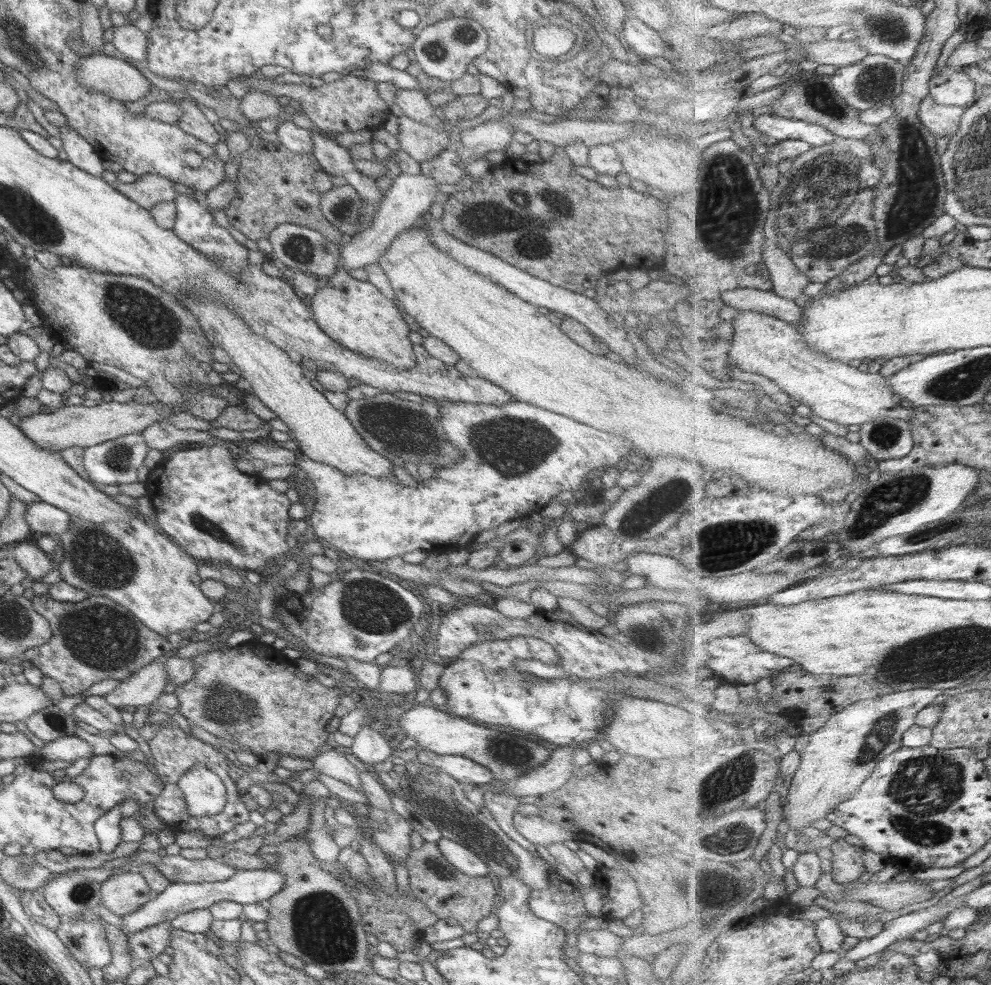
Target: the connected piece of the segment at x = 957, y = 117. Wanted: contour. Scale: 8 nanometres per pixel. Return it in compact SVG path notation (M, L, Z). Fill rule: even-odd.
M929 95L922 102L918 115L936 138L947 136L952 139L959 132L967 109L968 107L963 108L963 106L939 104L933 96Z

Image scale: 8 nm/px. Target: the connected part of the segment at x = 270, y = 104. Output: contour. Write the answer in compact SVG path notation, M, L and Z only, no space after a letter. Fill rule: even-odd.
M248 91L243 96L241 96L239 100L239 110L241 111L241 114L244 114L244 117L248 121L259 121L262 118L286 118L286 114L283 112L283 106L281 107L279 105L279 102L274 96L262 92Z

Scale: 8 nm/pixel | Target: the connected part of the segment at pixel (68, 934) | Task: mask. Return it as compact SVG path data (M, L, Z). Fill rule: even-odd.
M100 918L93 921L65 920L56 929L56 936L67 953L83 968L103 968L110 962L110 951Z

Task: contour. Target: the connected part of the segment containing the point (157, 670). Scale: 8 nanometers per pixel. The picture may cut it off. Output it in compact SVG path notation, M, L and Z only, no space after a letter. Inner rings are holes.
M156 658L137 670L130 678L123 680L119 686L107 693L104 699L118 711L123 706L152 705L152 702L163 693L163 687L167 683L164 662Z

